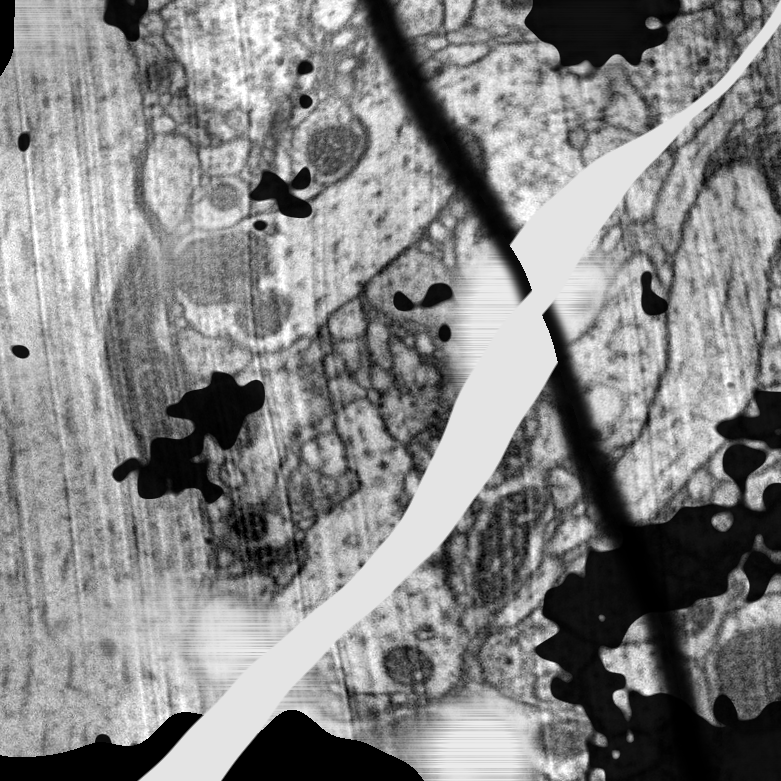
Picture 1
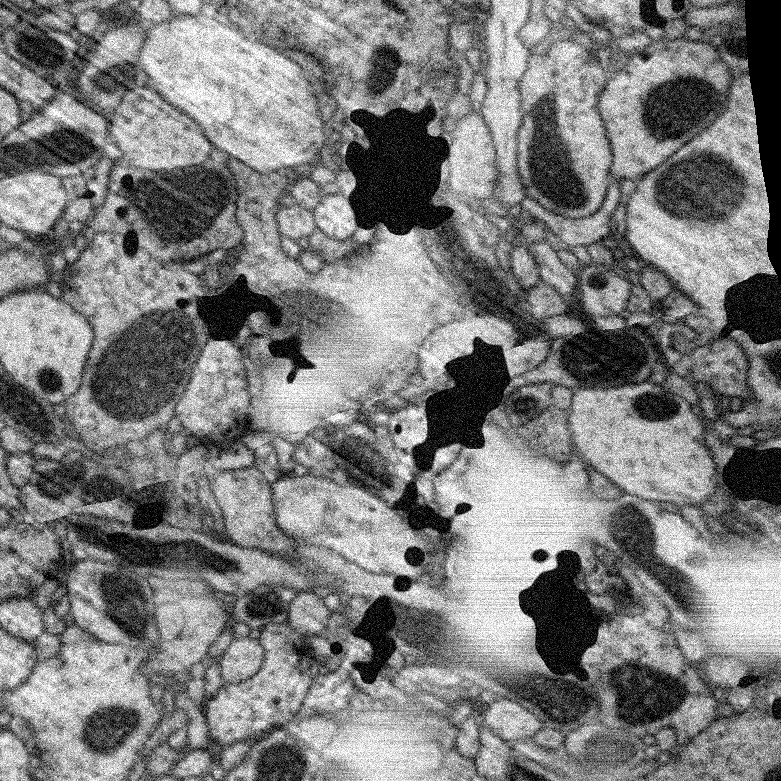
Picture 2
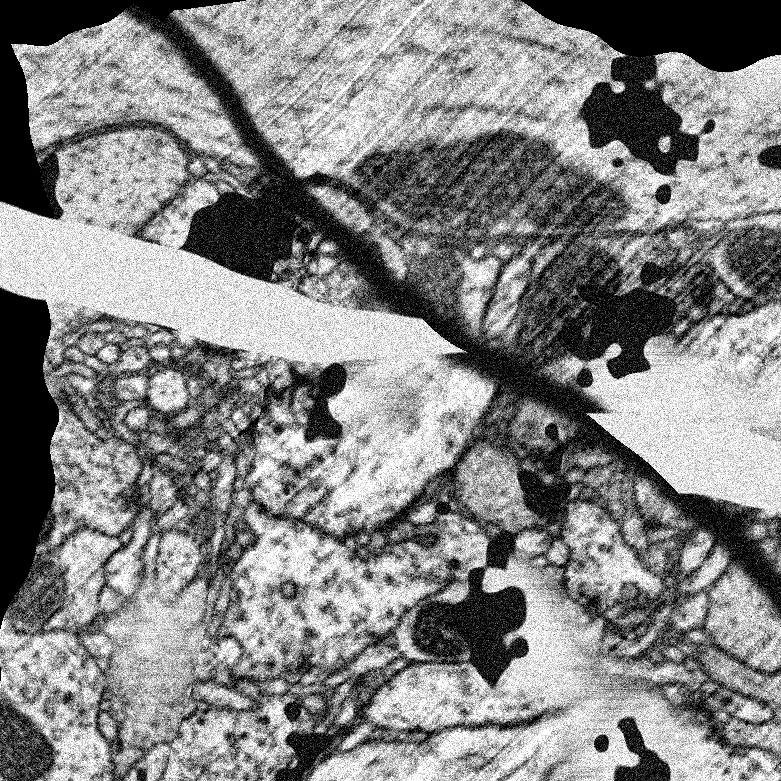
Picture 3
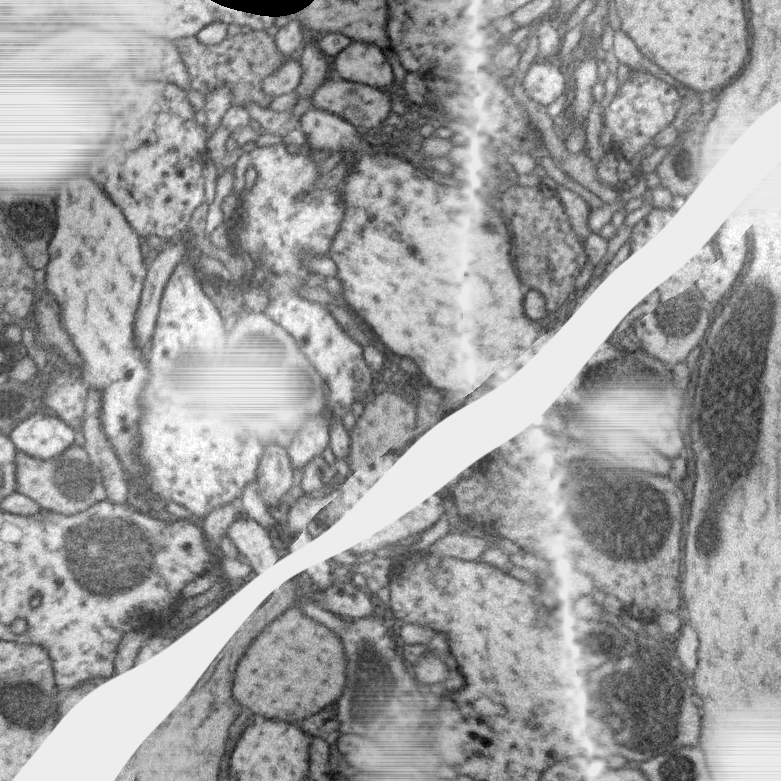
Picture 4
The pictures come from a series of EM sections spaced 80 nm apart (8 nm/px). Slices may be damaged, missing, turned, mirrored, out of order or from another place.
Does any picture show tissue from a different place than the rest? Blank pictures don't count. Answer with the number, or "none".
2

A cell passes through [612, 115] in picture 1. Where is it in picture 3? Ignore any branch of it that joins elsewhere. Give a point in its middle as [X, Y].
[216, 697]

